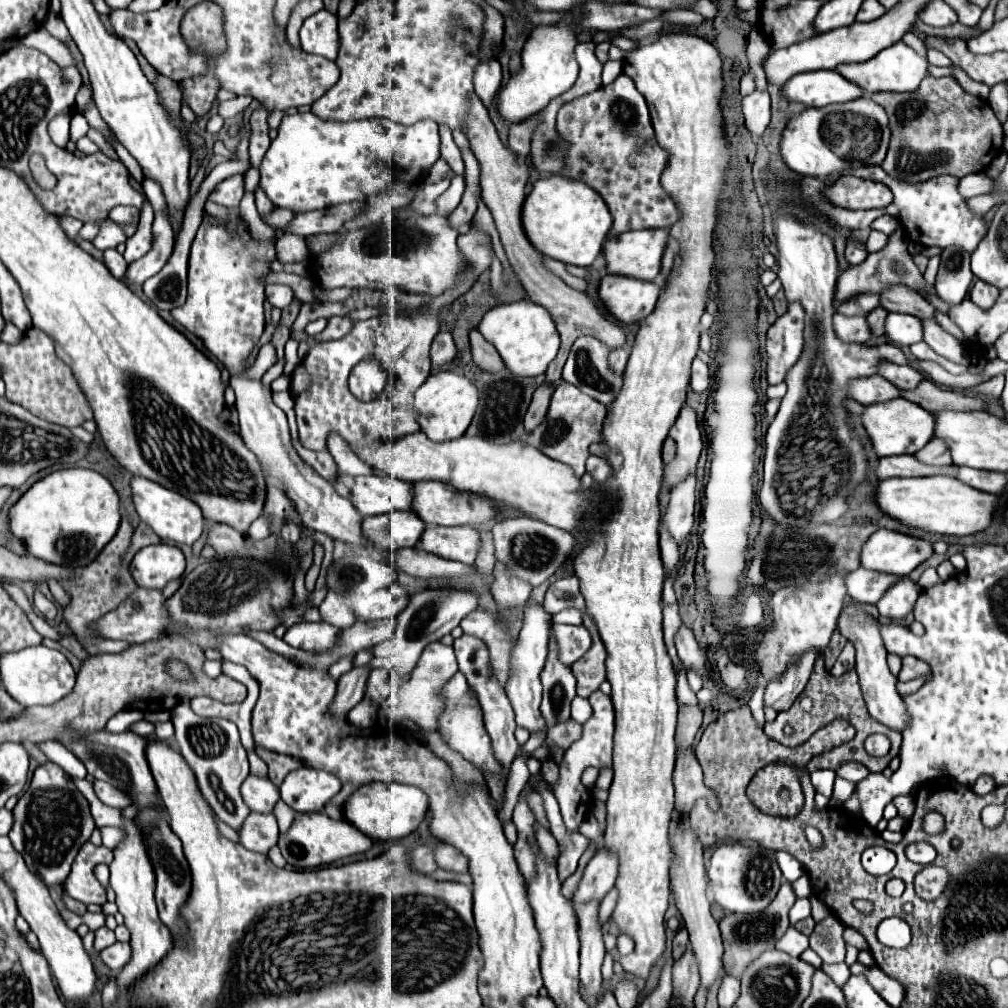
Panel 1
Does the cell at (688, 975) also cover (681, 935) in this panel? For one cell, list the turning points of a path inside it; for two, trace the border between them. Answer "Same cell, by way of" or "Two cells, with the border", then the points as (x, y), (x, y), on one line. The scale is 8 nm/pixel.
Two cells, with the border (675, 961), (678, 961), (681, 958), (681, 955), (686, 951), (686, 948), (689, 945)

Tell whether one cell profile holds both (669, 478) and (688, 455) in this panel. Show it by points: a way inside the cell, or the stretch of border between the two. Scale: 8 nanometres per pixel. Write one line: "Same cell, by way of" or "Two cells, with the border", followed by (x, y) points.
Same cell, by way of (679, 467)

